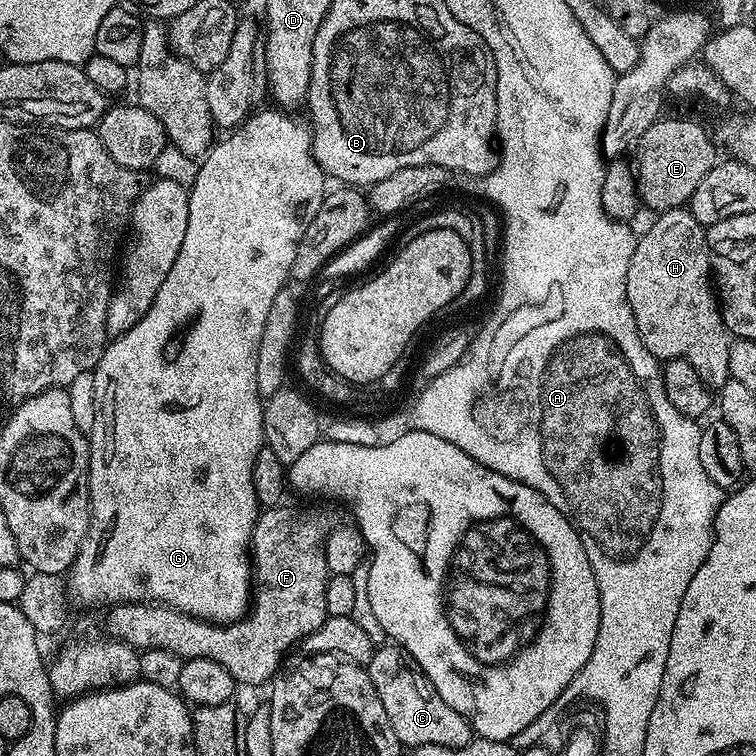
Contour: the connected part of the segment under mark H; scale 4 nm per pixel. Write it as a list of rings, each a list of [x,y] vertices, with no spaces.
[[[687,207],[672,208],[661,212],[656,221],[637,239],[630,266],[626,270],[626,298],[642,338],[642,346],[650,350],[656,359],[685,360],[698,370],[698,378],[713,390],[719,390],[730,378],[730,333],[724,327],[724,317],[720,315],[714,280],[710,275],[712,261],[708,251],[708,234],[705,225],[694,218]]]

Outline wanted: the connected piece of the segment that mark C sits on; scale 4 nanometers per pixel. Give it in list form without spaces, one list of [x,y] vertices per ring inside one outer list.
[[[395,642],[381,643],[366,667],[370,682],[374,682],[374,690],[378,690],[378,698],[382,698],[386,718],[390,718],[390,726],[394,726],[394,734],[401,745],[409,749],[418,746],[461,748],[472,741],[474,733],[466,718],[462,718],[454,706],[446,706],[442,694],[434,690],[430,678],[426,678],[405,648]]]

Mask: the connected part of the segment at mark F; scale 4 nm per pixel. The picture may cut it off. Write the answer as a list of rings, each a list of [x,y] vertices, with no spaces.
[[[265,507],[252,531],[250,555],[254,569],[254,591],[244,619],[234,624],[211,624],[208,620],[199,620],[180,612],[169,604],[113,604],[104,620],[105,626],[108,627],[105,628],[107,635],[114,640],[124,640],[137,650],[170,650],[170,654],[178,654],[185,661],[190,658],[210,658],[213,662],[226,666],[226,670],[230,670],[230,674],[240,686],[264,683],[267,685],[281,671],[280,663],[283,662],[284,655],[295,644],[297,647],[307,636],[314,634],[314,630],[318,630],[318,626],[322,626],[322,622],[329,617],[326,610],[326,586],[330,573],[326,566],[324,547],[326,538],[333,530],[334,520],[320,508],[284,507]]]

